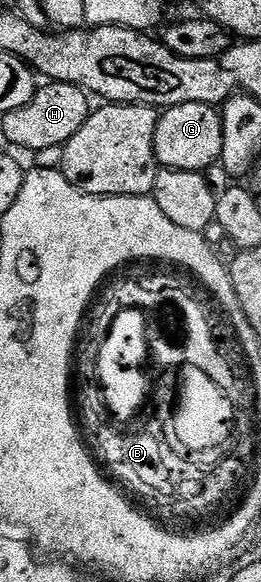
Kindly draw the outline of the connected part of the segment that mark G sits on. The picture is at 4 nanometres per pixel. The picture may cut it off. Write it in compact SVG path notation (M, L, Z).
M177 104L160 113L155 133L155 161L164 170L207 172L222 156L222 113L209 104Z

